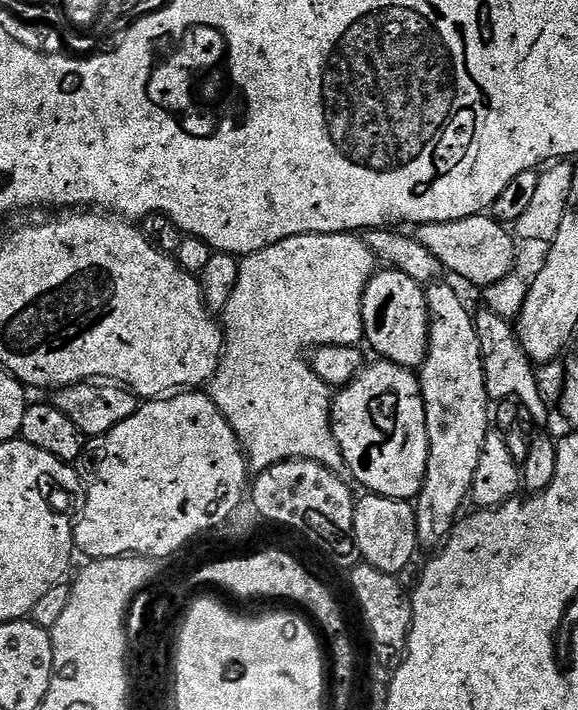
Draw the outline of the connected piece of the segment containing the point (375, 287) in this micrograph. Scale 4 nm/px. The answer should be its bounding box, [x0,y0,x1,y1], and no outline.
[360,267,428,369]

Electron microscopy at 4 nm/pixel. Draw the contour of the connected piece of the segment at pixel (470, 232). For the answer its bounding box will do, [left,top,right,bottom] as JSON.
[414,214,517,290]

